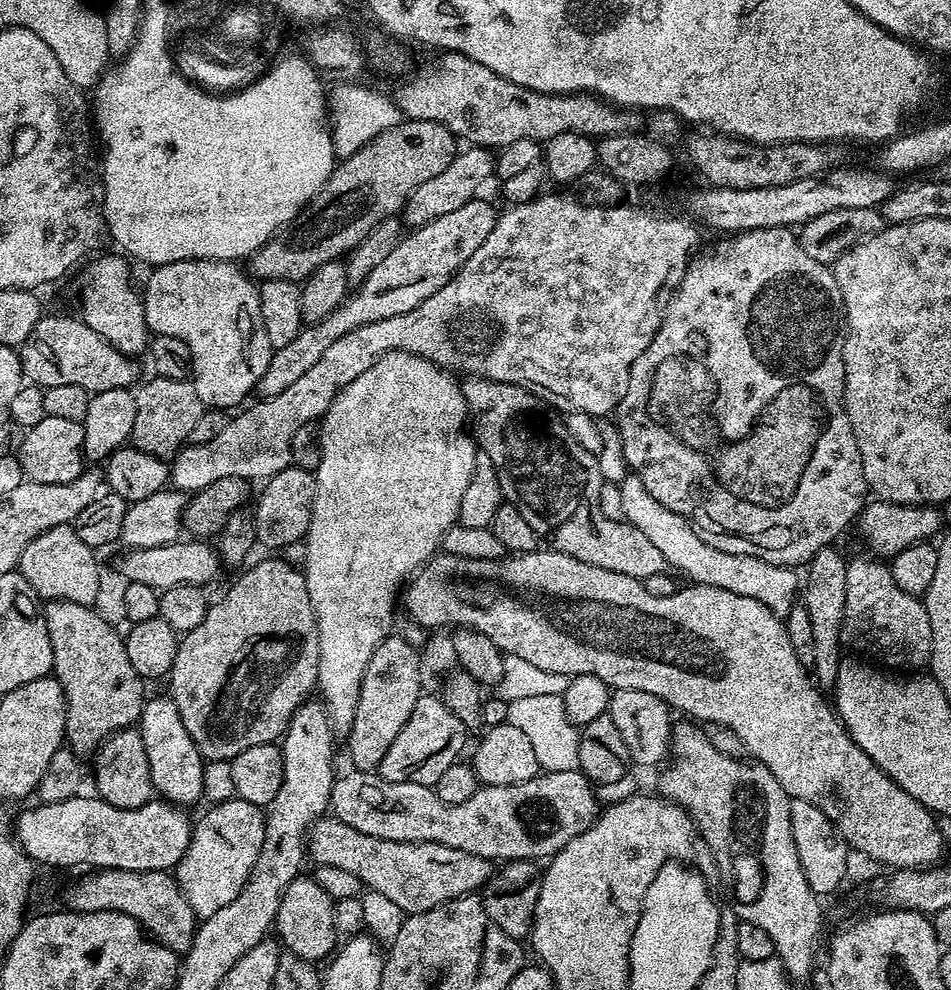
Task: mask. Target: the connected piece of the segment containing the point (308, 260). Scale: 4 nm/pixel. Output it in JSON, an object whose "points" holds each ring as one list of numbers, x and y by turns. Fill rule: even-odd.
{"points":[[404,118,401,120,400,124,396,126,391,126,388,130,383,130,377,137,374,137,368,144,362,145,362,147,357,150,356,153,350,154,349,157,341,159,339,163,335,165,330,174,330,178,323,184,320,188,319,194,315,196,312,200,308,201,307,208,304,209,300,215,296,216,290,223,284,225,275,236,266,241,266,243,261,246,258,251,252,253,250,257,250,263,252,263,252,268,250,267,250,272,257,281,263,282,265,280,273,280,274,278,282,278,283,280,295,280,297,282,303,282,307,280,310,274,314,274,314,270,318,270,318,266,326,266,326,262,334,262,335,260,340,260,344,258,347,252,352,252,380,223,383,222,387,216,392,216,403,209,404,204,407,202,408,196,417,190,418,186,422,185,422,182,429,181,430,178,437,177,441,174,442,170,446,169,446,166,450,166,453,159,455,159,458,153,457,137,452,135,451,130,447,128,444,124,439,124,437,121,424,121,424,120,412,120]]}

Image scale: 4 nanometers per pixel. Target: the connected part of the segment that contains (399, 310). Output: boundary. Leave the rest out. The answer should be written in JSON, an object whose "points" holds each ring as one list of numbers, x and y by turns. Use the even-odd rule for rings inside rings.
{"points":[[483,198,472,199,464,206,458,207,450,214,442,214,428,225,422,225,409,231,409,236,404,236,372,269,364,280,360,289,344,297,344,301,337,306,329,316,319,324,309,324,301,328,298,338,286,346,275,349,270,358,270,366,266,366,266,374,256,383,256,392,261,397,267,398,282,394,291,384,298,382,318,358,342,334,350,334,358,326,373,324,386,318,394,318,398,314,406,314,414,310,434,290,442,290,446,282,456,271,464,265,486,242,486,234,496,225,497,209,492,209]]}

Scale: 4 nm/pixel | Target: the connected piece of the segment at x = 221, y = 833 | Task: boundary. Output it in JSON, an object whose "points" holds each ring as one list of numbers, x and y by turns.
{"points":[[239,798,224,800,220,804,212,804,209,812,192,826,192,837,186,854,176,863,174,875,186,902,194,910,198,918,205,918,234,902,238,894,246,886,246,878,250,878,250,870,254,870,254,862,258,862,258,854,262,850,264,837,265,813,261,805,251,804]]}

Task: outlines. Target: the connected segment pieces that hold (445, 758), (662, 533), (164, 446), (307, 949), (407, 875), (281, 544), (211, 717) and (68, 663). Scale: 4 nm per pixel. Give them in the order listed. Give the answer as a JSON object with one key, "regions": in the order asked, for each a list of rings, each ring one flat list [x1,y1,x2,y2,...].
{"regions":[[[422,694,418,702,414,702,414,710,402,730,398,730,398,738,394,738,390,750,386,750,386,758,382,758,378,774,387,782,420,783,434,786,444,771,461,759,460,751,470,737,470,731,461,719,448,710,441,697,434,694]],[[629,474,619,481,619,488,622,494,622,514,629,524,633,524,638,530,642,530,642,534,646,534,646,538,650,538,650,542,654,542,655,548,662,553,662,558,666,558,669,569,675,570,681,577,689,576,689,581,697,584,709,584,710,586,718,586,722,590,730,590,734,594,746,594,746,598,754,598,758,602,762,602,775,616,783,617,788,609,794,603,794,597,798,592,798,576,796,576,791,567,783,564,771,564,757,556,743,556,742,554,726,554,726,550,718,550,714,546,710,546,707,539,693,525,689,524,683,516,674,514,674,510,666,510,666,506,662,506,662,502,658,502,658,498,654,498,646,490,646,486,642,486,635,474]],[[157,375,151,379,143,381,135,391,137,417,131,441,135,447,164,460,174,456,191,439,194,425,206,409,191,379,162,378]],[[301,874,286,886,282,894,282,902,278,906,278,914,274,925,275,935,279,943,298,958,320,962,320,959,331,957,338,944,338,933,334,926,333,901,318,886,311,875]],[[332,814,316,821,308,838,307,855,311,859,313,856,317,865,338,866,338,870,347,870,348,873,354,874,354,878,358,878,365,889,391,898,397,906,402,906,406,914,425,912,434,906,445,904,447,900,479,893,494,875,493,861,484,857,476,857,438,842,390,841,387,838,378,838,354,830,353,826,348,826]],[[293,466,263,481,261,488,264,489,256,500,256,508,254,507,257,545,261,549,288,548,296,543,299,545,310,530,310,518,316,497,315,475,304,468]],[[260,560,253,568,245,567,240,577,221,594,217,600,213,599,208,605,206,610,206,618,202,618,202,622,198,622,198,626,194,626,194,630,183,633,179,637,180,645,178,646,178,654,174,654,174,666,170,673,170,681,172,680,172,689,170,689,170,695,172,701,178,706,178,714,182,714,182,722,186,726,187,732,190,733,190,738,194,738,194,742,198,746,201,756,205,761,209,760,226,760,231,762,238,754,242,754,242,750,250,750,250,746,262,746,263,744,271,744,279,741,284,735,284,731,288,729,288,724,292,721,292,716,298,709,304,705,304,701,309,699,313,695,316,688,316,679,318,678,318,626,316,625,316,619,314,618,314,610,310,606,310,594,306,590,306,582,304,581,304,573,299,567,296,568,292,564,287,564,284,560]],[[49,600,43,605,42,615,46,622,46,630,50,634,52,672,62,686,62,694,66,702,64,738,67,747,81,758,87,758,88,755,91,757,112,733,119,732,121,729,131,729,139,721,146,699,145,681,141,680,138,670,130,666,124,636,116,633,94,607,78,602]]]}

